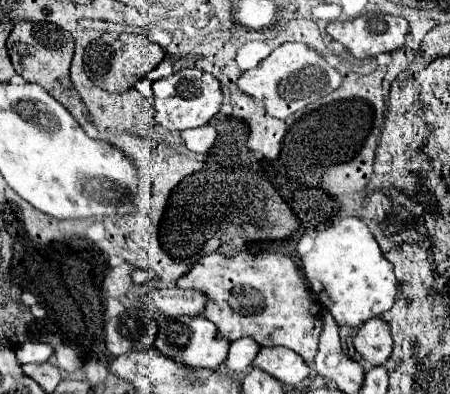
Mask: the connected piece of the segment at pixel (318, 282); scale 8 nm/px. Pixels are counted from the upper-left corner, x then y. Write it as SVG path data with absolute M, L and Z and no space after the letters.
M346 217L320 231L312 251L302 255L302 267L314 295L332 313L340 327L346 325L358 329L366 319L378 317L394 305L394 267L382 255L374 235L362 219Z

